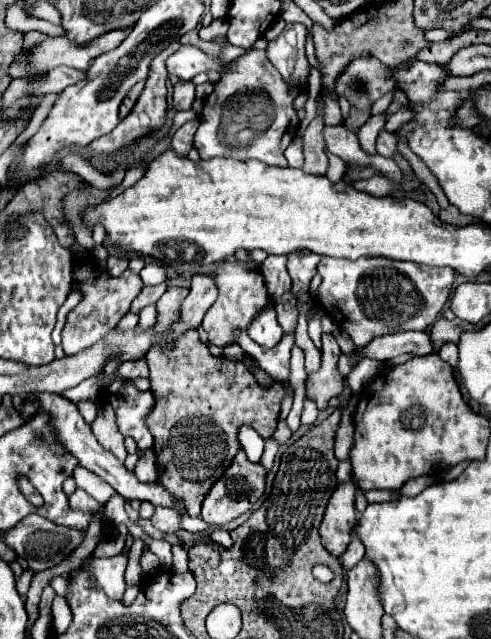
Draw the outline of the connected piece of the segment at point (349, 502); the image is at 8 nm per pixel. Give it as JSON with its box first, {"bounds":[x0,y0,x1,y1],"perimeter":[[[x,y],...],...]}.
{"bounds":[320,482,356,558],"perimeter":[[[352,482],[338,484],[326,506],[326,514],[320,526],[322,544],[336,558],[346,552],[356,524],[354,496],[356,496],[356,486]]]}

